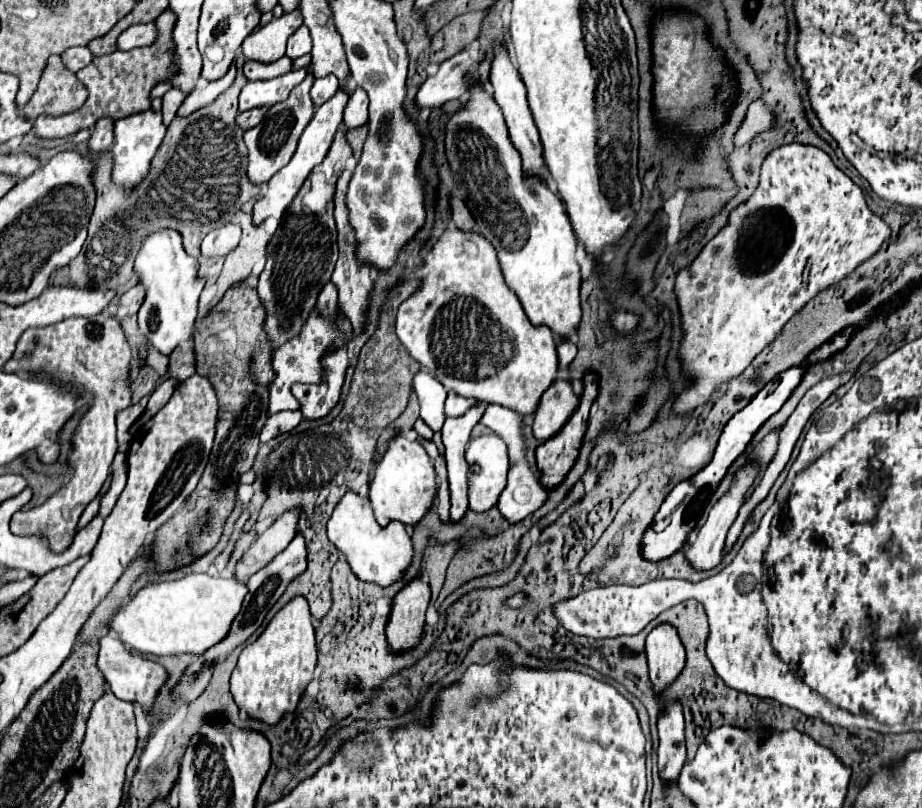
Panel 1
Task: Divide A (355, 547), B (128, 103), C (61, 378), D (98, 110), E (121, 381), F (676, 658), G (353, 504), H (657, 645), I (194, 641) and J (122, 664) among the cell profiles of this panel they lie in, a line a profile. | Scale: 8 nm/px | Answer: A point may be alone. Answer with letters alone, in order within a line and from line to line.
A G
B D
C E
F H
I
J

